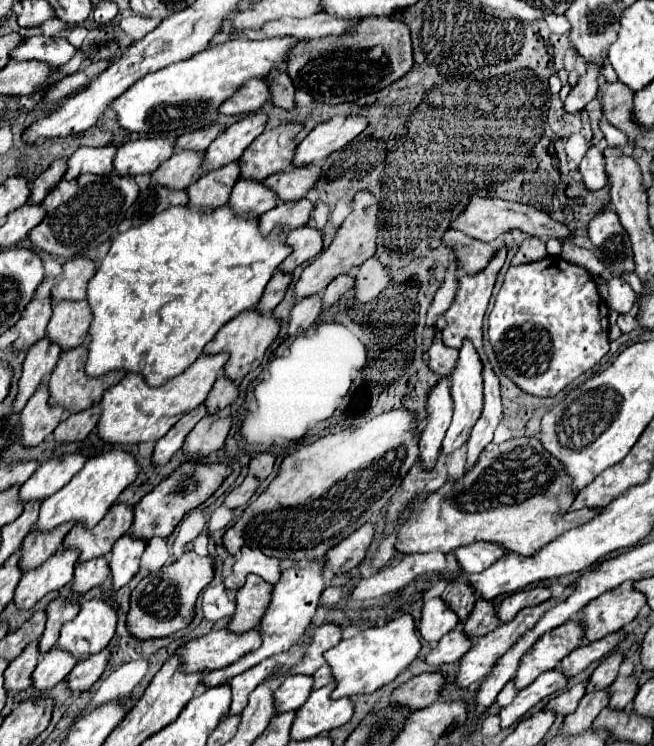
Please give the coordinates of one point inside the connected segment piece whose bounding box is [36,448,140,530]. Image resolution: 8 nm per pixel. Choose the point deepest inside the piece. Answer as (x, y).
(86, 498)

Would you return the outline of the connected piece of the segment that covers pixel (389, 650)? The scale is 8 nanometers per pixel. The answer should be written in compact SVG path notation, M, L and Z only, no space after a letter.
M402 614L400 618L390 620L384 626L372 626L348 640L340 640L334 648L324 652L324 660L330 666L336 688L332 692L332 700L356 694L372 694L384 684L392 682L420 652L420 636L414 628L414 618L410 614Z

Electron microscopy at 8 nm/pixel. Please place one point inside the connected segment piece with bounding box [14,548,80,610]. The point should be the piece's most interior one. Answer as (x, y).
(57, 571)

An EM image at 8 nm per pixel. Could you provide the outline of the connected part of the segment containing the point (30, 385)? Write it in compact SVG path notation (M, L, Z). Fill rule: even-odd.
M44 336L40 342L32 344L30 350L26 352L24 358L24 368L22 368L22 378L18 382L18 396L16 396L16 412L24 408L28 398L34 394L38 384L50 374L60 358L62 348L52 342L48 336Z

